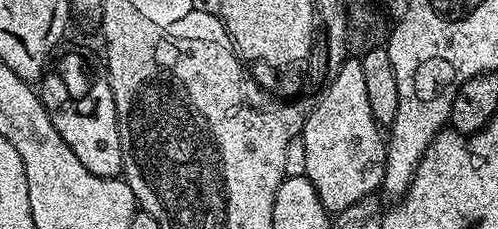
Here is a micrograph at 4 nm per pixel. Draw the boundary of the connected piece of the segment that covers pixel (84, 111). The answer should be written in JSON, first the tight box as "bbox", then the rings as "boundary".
{"bbox":[43,78,122,179],"boundary":[[[94,78],[86,86],[83,97],[71,97],[67,86],[58,82],[46,95],[43,102],[59,137],[71,145],[71,153],[79,157],[79,162],[93,175],[111,179],[122,174],[121,146],[119,145],[119,125],[115,113],[115,97],[111,93],[108,78]]]}

